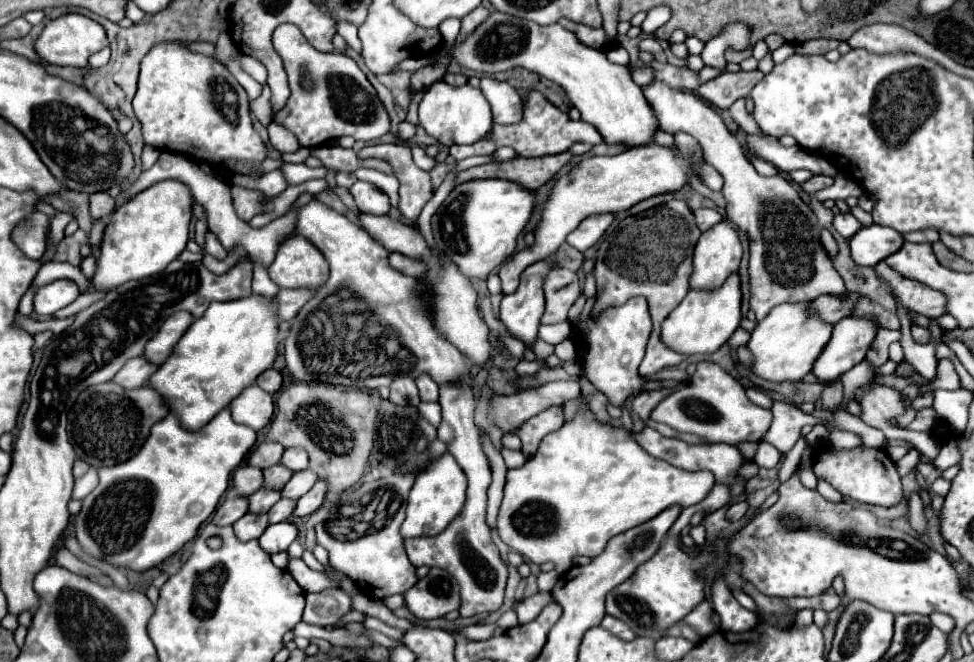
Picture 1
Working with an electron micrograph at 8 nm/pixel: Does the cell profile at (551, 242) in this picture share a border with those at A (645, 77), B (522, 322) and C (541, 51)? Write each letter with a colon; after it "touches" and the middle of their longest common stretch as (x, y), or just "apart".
A: apart
B: touches (524, 270)
C: touches (640, 145)

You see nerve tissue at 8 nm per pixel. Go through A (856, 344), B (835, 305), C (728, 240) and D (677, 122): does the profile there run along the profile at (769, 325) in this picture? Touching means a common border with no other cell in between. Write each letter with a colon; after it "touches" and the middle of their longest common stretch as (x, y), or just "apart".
A: touches (821, 350)
B: touches (817, 316)
C: apart
D: touches (781, 304)

